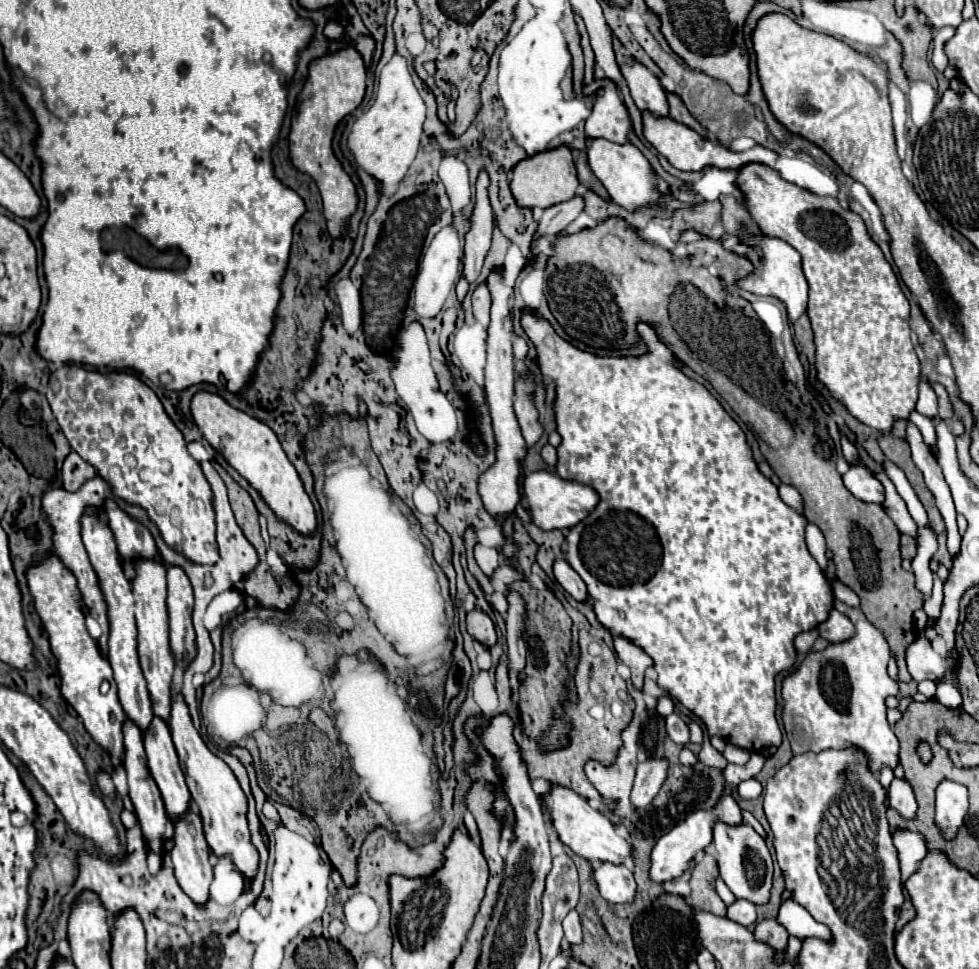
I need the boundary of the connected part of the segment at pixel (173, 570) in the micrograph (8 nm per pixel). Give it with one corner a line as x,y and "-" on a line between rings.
168,566
168,616
170,616
170,648
180,664
180,668
186,668
186,664
196,656
196,644
194,644
194,628
192,628
192,584
186,576
186,572
180,566

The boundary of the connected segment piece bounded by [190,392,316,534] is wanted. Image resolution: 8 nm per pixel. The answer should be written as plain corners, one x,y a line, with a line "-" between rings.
212,392
194,394
190,408
194,422
204,438
260,492
260,496
276,512
276,516
294,526
300,534
312,534
316,528
314,506
304,492
296,468
286,458
276,434
264,422
230,406
222,396

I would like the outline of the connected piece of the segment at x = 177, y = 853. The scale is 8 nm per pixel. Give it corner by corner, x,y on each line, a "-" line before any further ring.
188,812
188,816
184,816
184,820
180,820
180,824
172,824
174,826
174,846
170,850
170,860
174,864
174,874
176,880
180,884
180,888
194,900
194,902
206,902
208,900
208,888
212,882
212,866
208,862
208,842
204,840
204,828
200,824
200,814
198,812

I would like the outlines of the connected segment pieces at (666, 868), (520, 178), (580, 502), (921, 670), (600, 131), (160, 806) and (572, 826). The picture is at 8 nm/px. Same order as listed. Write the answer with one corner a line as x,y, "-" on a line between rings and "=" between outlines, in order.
731,793
726,794
720,802
720,808
716,810
700,810
694,812
692,816
688,816
688,820
682,820
680,824
676,824
676,828
672,828
670,832
666,832
654,846
650,852
650,870
648,876
654,882
666,882
672,878
678,878
686,868
688,862
696,856
698,850
704,850
710,842
712,842
712,824
716,820
722,820
726,824
738,824
742,822
742,814
740,814
740,806
=
562,144
554,150
548,152
538,152
536,156
528,156
524,160
520,160
512,170
510,170
510,190
518,202
518,206
526,206
526,208
548,208
552,204
570,200
576,190
578,190
578,178
576,178
576,168
572,162
572,154
570,150
=
538,470
532,474
526,474
524,478
524,496
528,500
528,512
532,522
542,530
566,530
584,520
590,510
598,504
598,494
580,482
568,482
562,480
558,474
=
926,628
920,630
916,640
906,648
906,664
916,682
938,680
946,672
946,660
934,652
930,640
926,638
=
602,82
602,94
594,94
594,106
586,120
586,134
588,138
606,138
610,142
624,144
628,142
628,130
624,118
628,116
626,106
616,90
616,86
610,82
=
126,718
124,726
122,726
122,732
124,732
124,758
122,758
122,766
126,770
126,776
128,776
128,788
130,788
130,800
134,804
134,810
136,810
136,816
138,816
138,822
142,826
142,832
144,832
144,838
148,842
148,848
150,850
156,850
162,854
162,844
160,844
160,836
168,824
168,814
164,812
164,800
160,800
160,790
156,788
156,782
152,780
150,772
148,772
148,764
146,764
146,756
144,756
144,734
140,732
140,728
136,728
136,724
132,724
132,720
=
552,784
550,792
542,796
542,808
546,816
552,820
552,826
558,832
558,838
562,840
562,844
570,846
574,854
586,860
614,862
614,864
620,864
630,856
632,846
616,834
616,826
604,814
592,808
582,796
576,796
576,792
572,792
570,788

